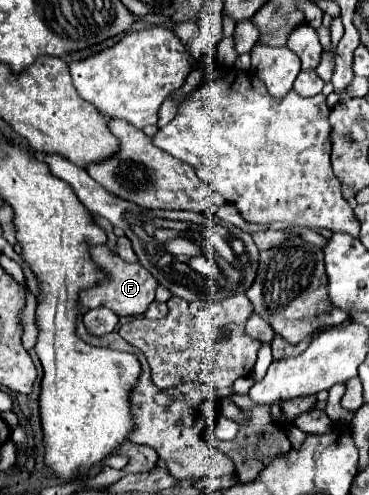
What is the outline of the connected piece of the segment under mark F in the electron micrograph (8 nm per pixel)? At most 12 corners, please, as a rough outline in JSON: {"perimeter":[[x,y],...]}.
{"perimeter":[[106,245],[92,247],[110,281],[80,293],[84,309],[118,317],[146,313],[156,279]]}

